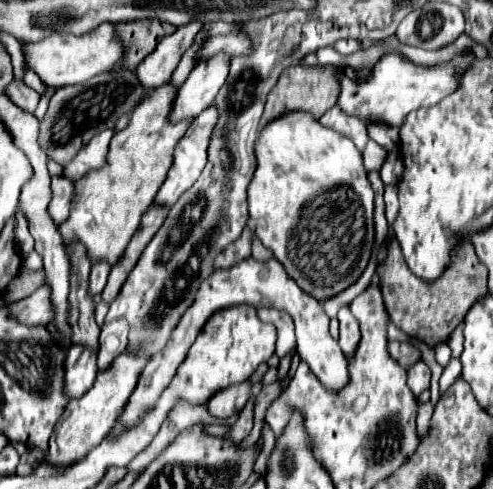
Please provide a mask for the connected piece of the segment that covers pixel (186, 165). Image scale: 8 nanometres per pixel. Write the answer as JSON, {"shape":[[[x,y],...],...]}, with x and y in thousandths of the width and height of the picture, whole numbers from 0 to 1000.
{"shape":[[[420,219],[412,231],[404,231],[404,235],[387,247],[379,272],[363,284],[363,292],[359,292],[359,301],[355,301],[355,329],[351,329],[351,342],[343,346],[339,366],[335,366],[335,374],[327,378],[327,387],[323,387],[318,403],[314,403],[314,419],[347,423],[347,419],[367,403],[367,395],[379,391],[379,387],[387,382],[387,374],[404,366],[408,346],[412,346],[416,333],[420,333],[420,297],[424,297],[424,276],[428,276],[436,252],[440,252],[436,219]]]}

